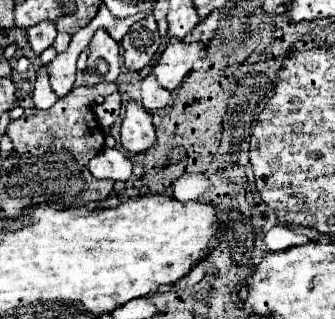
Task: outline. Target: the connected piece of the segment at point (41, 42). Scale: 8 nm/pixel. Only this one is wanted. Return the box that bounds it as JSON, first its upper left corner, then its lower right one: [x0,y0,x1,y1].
[26,21,58,55]

